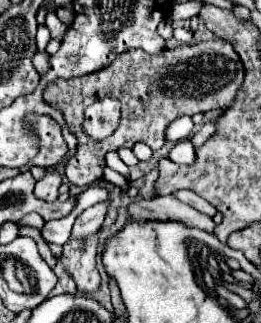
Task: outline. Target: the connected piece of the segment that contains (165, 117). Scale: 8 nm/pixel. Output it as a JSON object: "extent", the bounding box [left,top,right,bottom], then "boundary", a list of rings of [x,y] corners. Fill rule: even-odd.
{"extent":[44,39,244,185],"boundary":[[[214,39],[196,45],[180,45],[176,49],[166,49],[158,55],[150,55],[142,49],[130,49],[110,67],[94,75],[78,79],[56,79],[44,89],[44,101],[64,113],[66,125],[78,139],[76,153],[66,163],[66,177],[74,185],[90,185],[102,177],[104,157],[108,151],[118,151],[120,147],[134,147],[136,143],[146,143],[150,149],[160,149],[164,145],[166,127],[182,117],[206,113],[210,109],[226,109],[234,101],[234,95],[242,87],[244,67],[238,61],[236,51],[230,43]],[[102,97],[116,97],[122,103],[122,121],[116,133],[102,143],[94,143],[84,137],[76,123],[82,123],[82,113],[88,105]]]}

